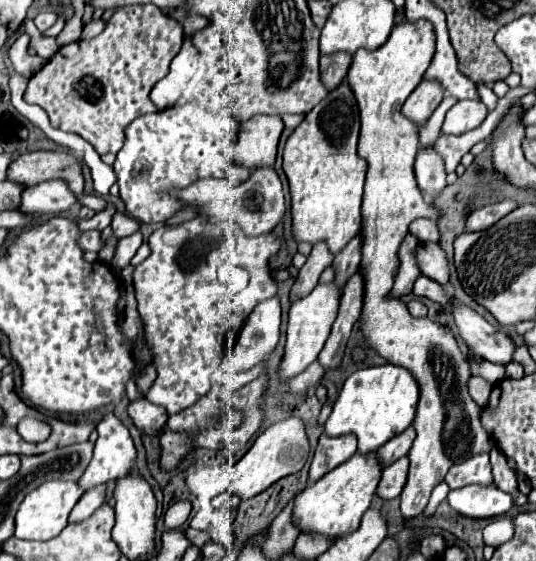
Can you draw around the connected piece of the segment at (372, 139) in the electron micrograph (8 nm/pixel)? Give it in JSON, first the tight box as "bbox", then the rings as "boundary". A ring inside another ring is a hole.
{"bbox":[349,20,493,518],"boundary":[[[419,20],[417,24],[401,22],[393,28],[389,40],[373,50],[373,52],[357,52],[353,56],[353,64],[349,68],[349,86],[355,94],[355,100],[359,104],[359,114],[361,114],[361,136],[359,136],[359,156],[367,160],[369,170],[365,178],[365,194],[363,194],[363,206],[361,206],[361,264],[359,264],[359,274],[363,276],[363,308],[359,316],[359,330],[363,334],[365,346],[373,348],[379,356],[383,356],[389,364],[403,366],[409,370],[417,384],[419,384],[419,404],[417,404],[417,414],[413,420],[413,428],[417,432],[417,438],[409,450],[409,478],[407,484],[401,492],[401,512],[405,518],[413,518],[421,514],[429,502],[431,490],[445,478],[447,470],[463,462],[471,456],[489,452],[493,448],[491,438],[487,432],[483,432],[483,426],[479,424],[479,406],[473,402],[473,398],[467,392],[467,380],[471,376],[467,360],[463,358],[455,336],[439,326],[439,323],[424,318],[411,318],[407,312],[407,306],[401,298],[391,298],[391,288],[395,282],[395,274],[399,270],[399,244],[407,236],[407,226],[415,218],[439,218],[439,208],[433,208],[427,204],[427,200],[421,196],[415,174],[413,174],[413,164],[415,156],[419,150],[419,140],[415,132],[415,126],[411,120],[401,116],[401,106],[409,98],[409,94],[417,88],[417,84],[423,80],[423,72],[427,70],[427,64],[431,62],[431,56],[435,52],[435,34],[431,24],[427,20]]]}

